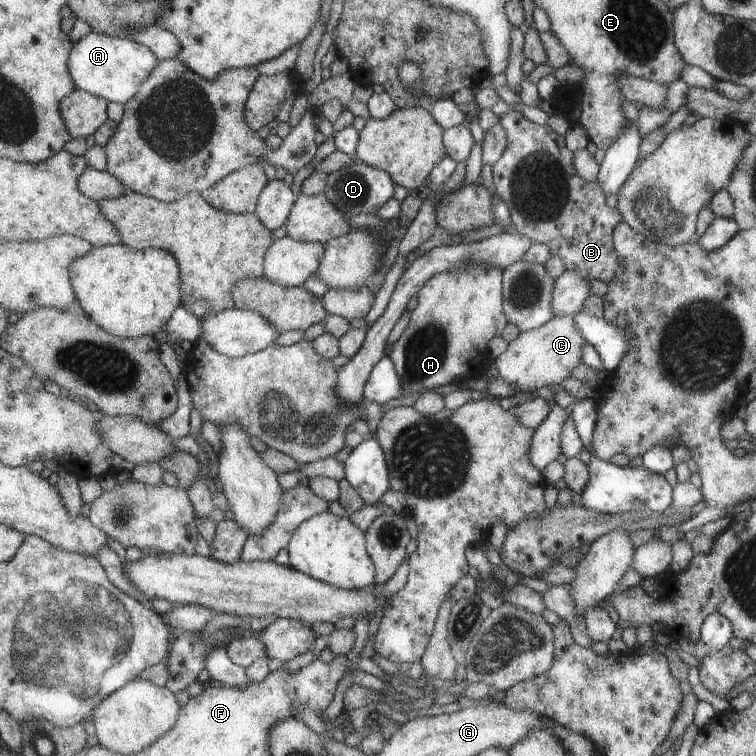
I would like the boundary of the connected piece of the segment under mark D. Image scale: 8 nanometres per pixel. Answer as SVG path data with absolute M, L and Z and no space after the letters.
M356 158L343 169L327 173L325 192L346 216L351 217L356 214L377 214L377 208L393 197L394 187L392 177L385 170L371 167Z

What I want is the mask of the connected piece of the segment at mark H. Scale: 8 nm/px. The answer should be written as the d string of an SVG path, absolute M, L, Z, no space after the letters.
M470 263L465 267L460 267L452 272L436 273L431 276L426 284L418 292L418 304L410 312L410 322L406 330L402 332L402 335L393 344L392 354L390 358L392 359L393 365L395 366L396 372L400 377L402 383L403 396L412 395L413 392L428 391L429 389L438 388L439 386L444 386L445 384L452 382L467 381L470 378L480 376L485 373L486 366L490 359L488 342L494 338L494 336L501 336L504 327L507 325L508 320L505 316L504 311L504 272L500 267L495 267L492 265L485 265L484 263Z

